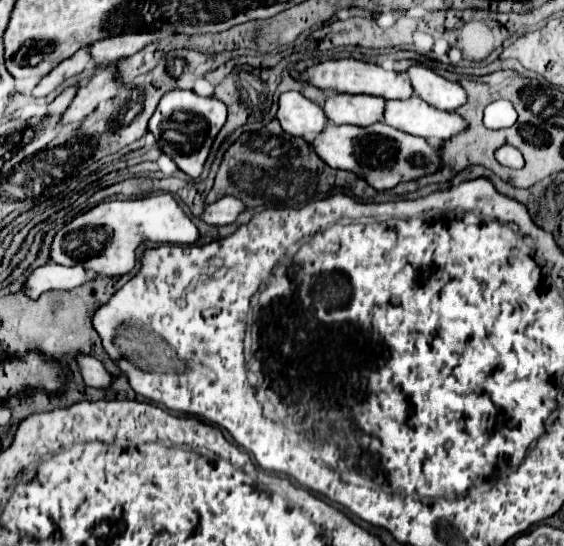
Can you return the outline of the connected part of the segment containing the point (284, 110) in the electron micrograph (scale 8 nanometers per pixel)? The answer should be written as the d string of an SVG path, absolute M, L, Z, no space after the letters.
M300 92L280 94L276 120L280 122L284 132L292 136L300 136L306 142L310 142L316 136L316 132L320 132L320 128L324 128L326 124L326 116L322 108L316 102L302 96Z

